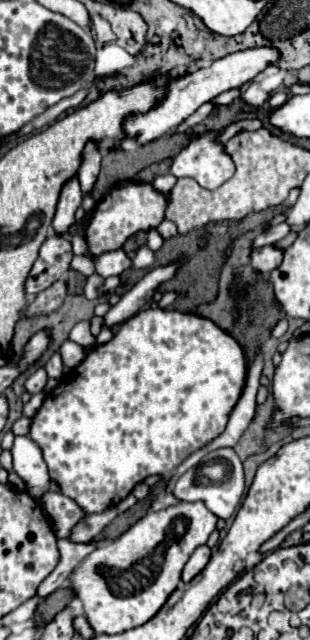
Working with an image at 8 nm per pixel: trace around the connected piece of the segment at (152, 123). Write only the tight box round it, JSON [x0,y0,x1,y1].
[124,48,278,144]

